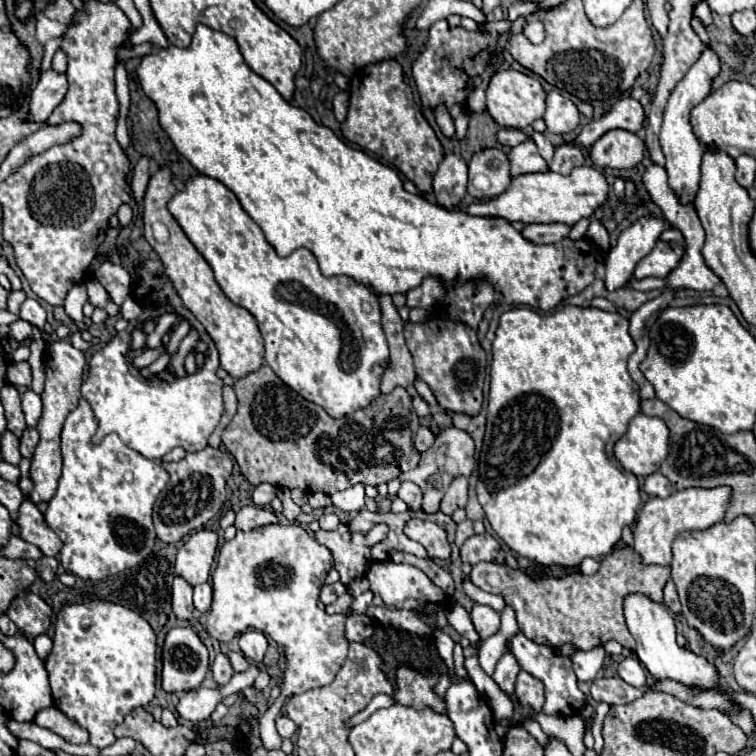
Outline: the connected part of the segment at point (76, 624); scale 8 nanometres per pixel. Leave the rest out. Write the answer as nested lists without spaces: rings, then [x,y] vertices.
[[[105,599],[65,605],[55,617],[53,649],[45,659],[49,683],[53,689],[53,705],[59,707],[69,719],[85,727],[91,735],[91,745],[105,749],[115,743],[113,729],[137,707],[147,707],[155,695],[157,642],[155,631],[143,615]]]

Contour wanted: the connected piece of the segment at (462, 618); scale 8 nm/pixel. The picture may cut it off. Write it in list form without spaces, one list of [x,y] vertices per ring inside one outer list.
[[[453,605],[447,611],[447,619],[457,629],[457,633],[461,633],[463,637],[467,637],[471,641],[471,645],[479,643],[479,637],[477,637],[477,631],[475,631],[473,623],[471,623],[471,617],[469,617],[469,613],[461,605]]]

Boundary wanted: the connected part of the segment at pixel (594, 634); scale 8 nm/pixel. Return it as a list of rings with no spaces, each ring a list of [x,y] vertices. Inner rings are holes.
[[[615,547],[611,555],[601,559],[601,569],[587,577],[583,573],[571,573],[561,579],[537,579],[533,581],[519,569],[509,569],[495,563],[477,563],[471,571],[471,581],[495,595],[503,595],[505,603],[517,613],[519,629],[535,643],[557,647],[561,643],[575,643],[577,649],[593,649],[605,645],[609,639],[617,639],[623,647],[635,651],[635,641],[629,635],[623,617],[623,597],[627,593],[643,593],[663,603],[663,585],[669,579],[669,567],[645,565],[633,547]]]

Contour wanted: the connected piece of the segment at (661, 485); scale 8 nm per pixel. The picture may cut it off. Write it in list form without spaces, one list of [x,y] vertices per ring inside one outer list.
[[[651,473],[649,477],[645,477],[643,489],[647,495],[651,497],[667,497],[673,491],[673,485],[669,483],[669,479],[661,473]]]

